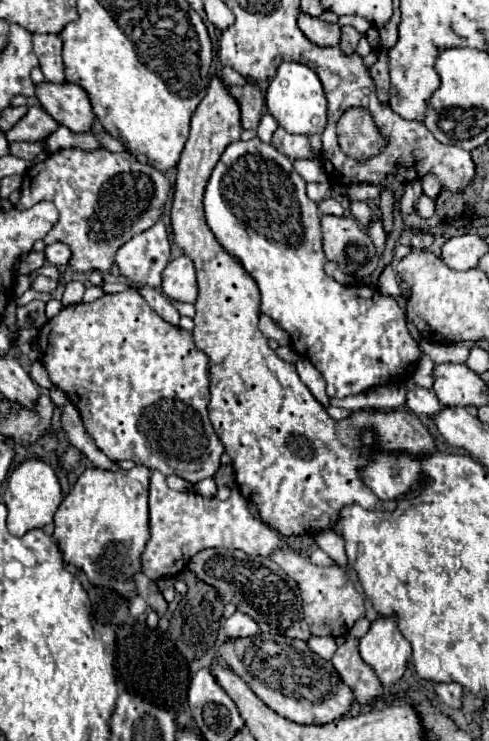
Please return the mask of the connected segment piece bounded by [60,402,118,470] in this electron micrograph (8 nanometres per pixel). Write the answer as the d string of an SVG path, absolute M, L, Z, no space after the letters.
M72 402L64 404L62 408L62 432L66 434L66 438L70 440L72 446L76 446L96 468L108 468L108 470L116 470L118 466L106 458L94 444L94 440L90 438L90 434L84 430L84 422L80 418L80 412L76 410L76 406Z

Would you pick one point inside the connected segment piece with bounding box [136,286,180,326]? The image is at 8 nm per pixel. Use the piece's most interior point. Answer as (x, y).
(158, 301)

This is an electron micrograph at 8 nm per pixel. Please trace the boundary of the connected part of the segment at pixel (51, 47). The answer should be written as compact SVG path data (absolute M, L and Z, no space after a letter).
M34 34L34 54L38 56L40 70L52 84L64 82L62 38L58 34Z

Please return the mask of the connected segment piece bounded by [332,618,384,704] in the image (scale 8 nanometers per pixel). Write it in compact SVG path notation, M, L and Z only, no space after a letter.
M360 620L354 624L354 628L348 632L346 642L338 646L338 650L332 656L332 664L340 678L354 690L354 696L360 704L370 704L376 696L384 694L384 688L372 668L364 664L358 652L358 642L362 634L366 634L370 628L370 620Z

